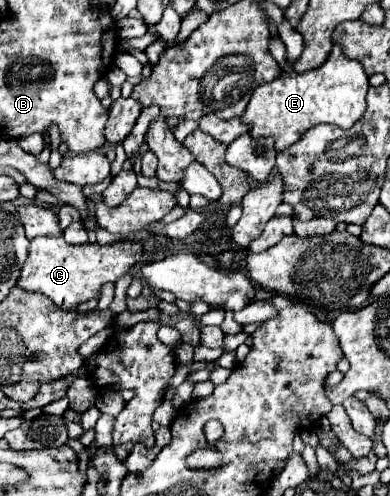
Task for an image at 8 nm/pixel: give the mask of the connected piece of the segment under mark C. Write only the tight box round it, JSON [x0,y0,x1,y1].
[17,236,143,310]

